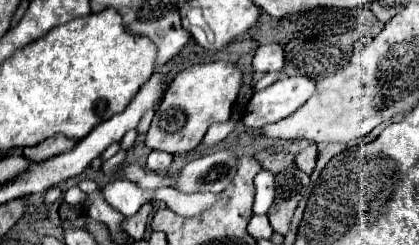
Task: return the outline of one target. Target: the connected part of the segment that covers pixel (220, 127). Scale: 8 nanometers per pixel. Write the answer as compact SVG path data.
M230 118L230 120L226 120L226 122L212 124L212 126L208 128L208 132L206 132L202 144L204 144L204 146L214 146L214 144L218 144L220 140L224 140L224 138L236 128L236 124L238 124L236 118Z

